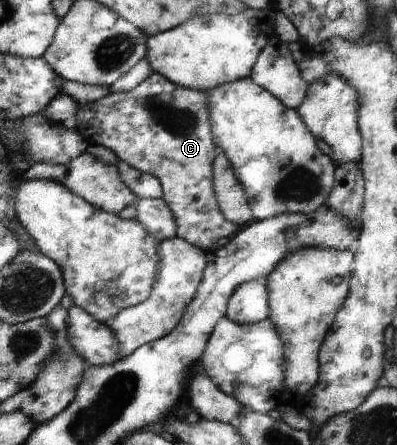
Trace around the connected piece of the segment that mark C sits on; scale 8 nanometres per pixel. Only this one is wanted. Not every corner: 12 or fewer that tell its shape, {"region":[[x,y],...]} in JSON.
{"region":[[154,72],[76,130],[154,175],[177,237],[231,238],[209,91]]}

